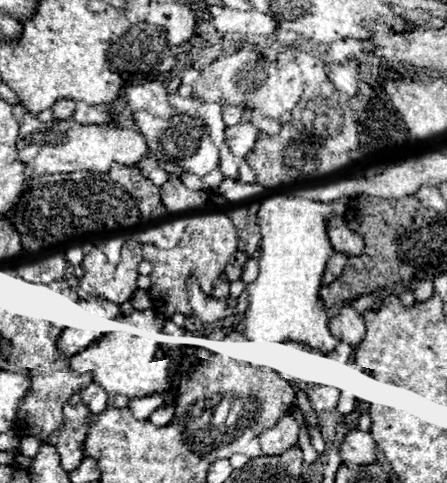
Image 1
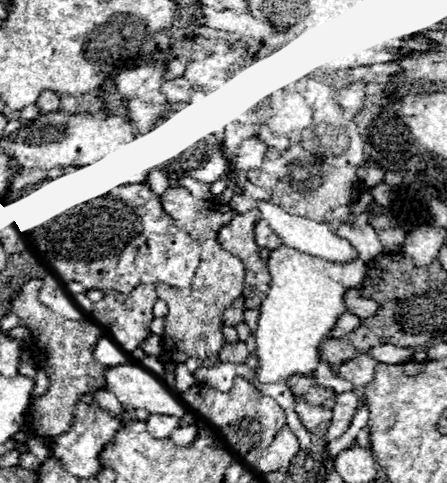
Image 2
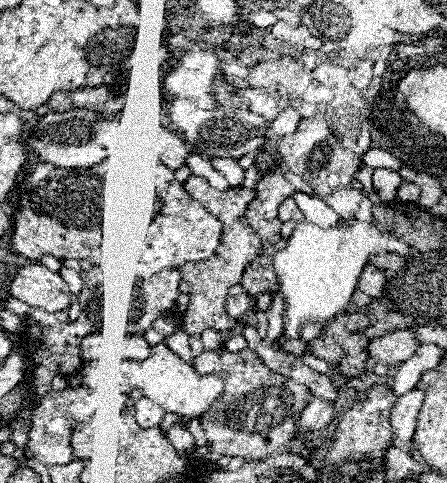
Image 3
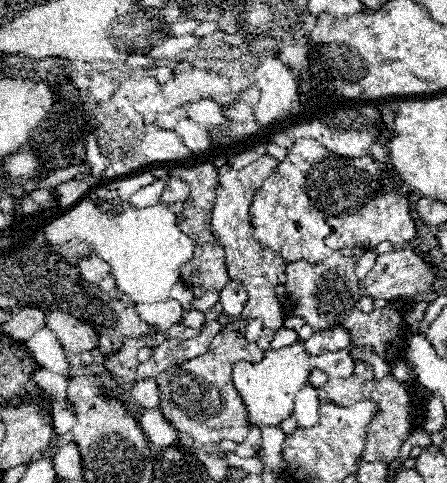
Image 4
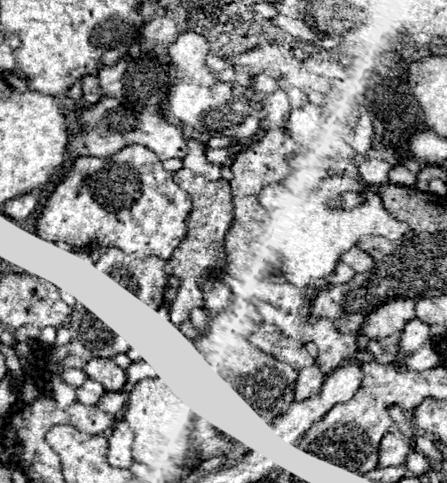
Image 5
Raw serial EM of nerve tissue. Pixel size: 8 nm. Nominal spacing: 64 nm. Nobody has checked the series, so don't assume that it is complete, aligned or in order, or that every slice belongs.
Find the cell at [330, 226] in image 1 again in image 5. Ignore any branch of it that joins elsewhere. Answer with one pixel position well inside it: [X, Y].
[361, 262]

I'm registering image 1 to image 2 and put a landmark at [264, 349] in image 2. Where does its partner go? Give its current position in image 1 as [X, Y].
[258, 306]

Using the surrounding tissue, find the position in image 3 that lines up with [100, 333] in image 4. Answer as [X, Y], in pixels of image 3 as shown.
[366, 346]

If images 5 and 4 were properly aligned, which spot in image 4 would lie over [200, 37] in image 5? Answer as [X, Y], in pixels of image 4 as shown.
[259, 60]

